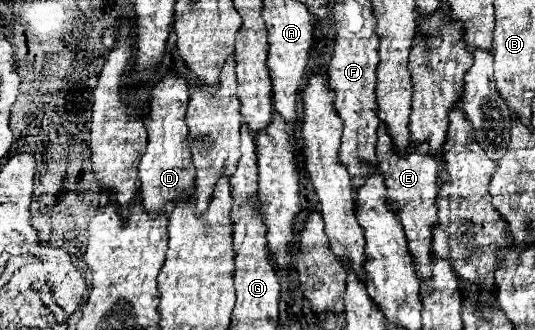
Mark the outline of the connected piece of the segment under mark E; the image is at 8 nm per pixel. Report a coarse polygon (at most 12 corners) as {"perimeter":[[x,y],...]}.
{"perimeter":[[378,128],[376,156],[422,280],[432,278],[440,166],[428,144],[398,156]]}

